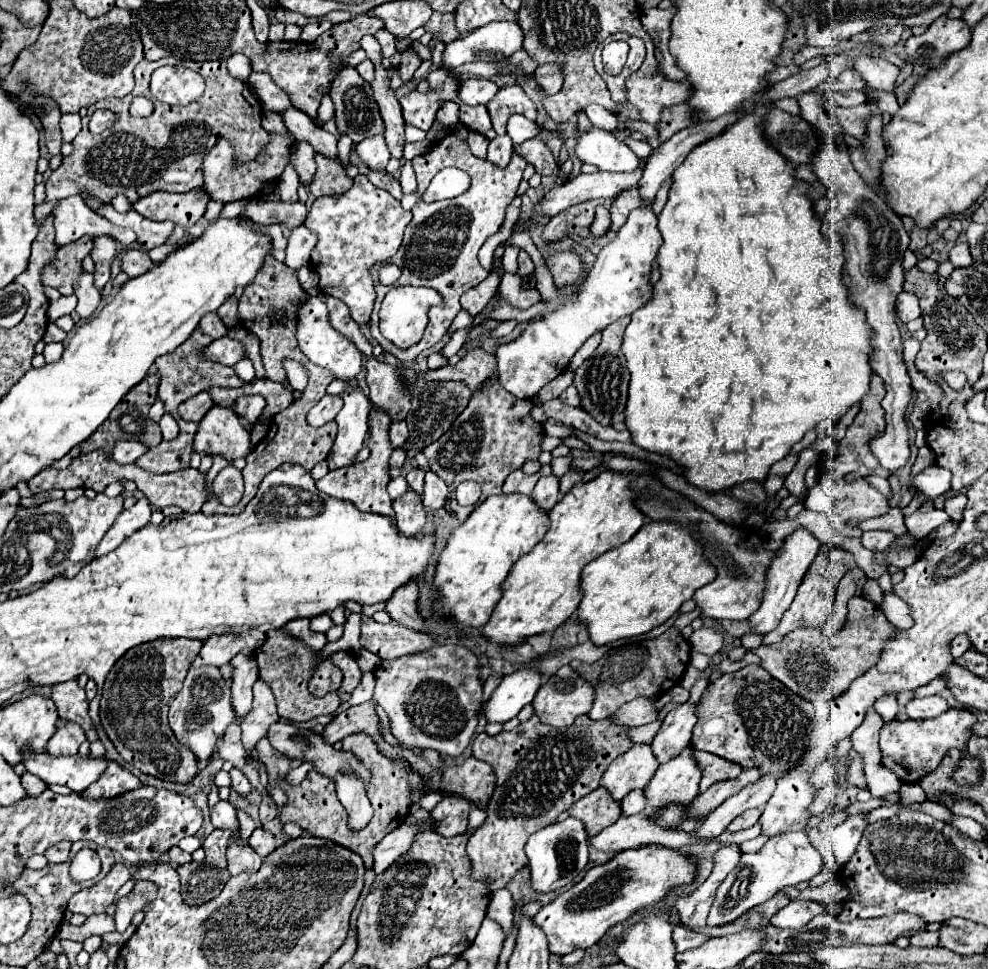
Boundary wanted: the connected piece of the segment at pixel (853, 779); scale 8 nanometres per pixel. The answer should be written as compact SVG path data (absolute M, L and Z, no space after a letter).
M854 757L850 761L850 767L848 767L848 779L852 785L858 785L858 787L866 787L866 781L864 781L864 771L862 771L862 757Z

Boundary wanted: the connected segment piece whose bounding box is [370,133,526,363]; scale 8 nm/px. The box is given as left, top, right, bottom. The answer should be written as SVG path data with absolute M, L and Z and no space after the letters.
M448 133L444 139L434 143L426 155L422 155L420 159L414 157L412 165L414 165L414 173L418 179L418 193L424 193L430 179L444 167L458 167L458 169L466 171L470 175L470 187L466 193L462 193L454 199L436 201L436 203L418 201L416 207L412 209L414 217L412 217L410 225L406 227L404 241L402 241L398 253L388 259L388 263L394 263L402 271L396 285L428 285L428 287L434 287L436 291L440 291L440 295L444 297L442 307L434 307L430 311L432 327L426 329L420 343L416 343L408 349L400 349L380 333L378 313L386 289L376 289L376 303L374 303L372 325L370 325L372 337L382 345L384 351L396 355L404 363L416 359L418 353L436 345L446 335L452 319L460 311L460 295L464 291L476 287L480 281L484 281L488 277L488 271L484 271L482 265L478 263L478 251L490 235L498 233L502 229L504 219L506 219L506 209L514 201L518 185L522 181L522 171L526 167L526 159L514 151L510 163L502 169L488 159L480 159L480 157L472 155L468 141L460 139L456 133Z

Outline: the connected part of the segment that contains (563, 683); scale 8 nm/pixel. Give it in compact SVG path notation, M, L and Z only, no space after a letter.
M564 665L538 689L532 707L542 723L566 729L578 715L590 711L592 701L594 687L570 665Z

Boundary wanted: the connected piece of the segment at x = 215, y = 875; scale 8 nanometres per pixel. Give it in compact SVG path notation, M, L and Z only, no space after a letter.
M214 829L206 839L202 849L206 851L204 863L184 863L178 867L180 883L182 883L182 897L186 903L206 903L220 895L222 887L228 881L226 871L226 845L230 839L230 831Z

